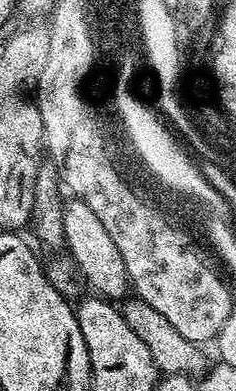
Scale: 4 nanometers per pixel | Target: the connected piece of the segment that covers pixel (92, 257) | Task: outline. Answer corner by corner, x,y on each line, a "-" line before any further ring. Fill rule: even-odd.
70,197
65,202
63,212
63,232
65,233
65,250
68,257
77,265
77,273
83,279
84,285
89,286
94,295
106,300
121,300
126,297
131,283
129,273
123,264
123,256
119,256
119,248
115,248
115,240
102,222
95,217
95,212
83,204
83,200
-
125,289
127,291
125,291

